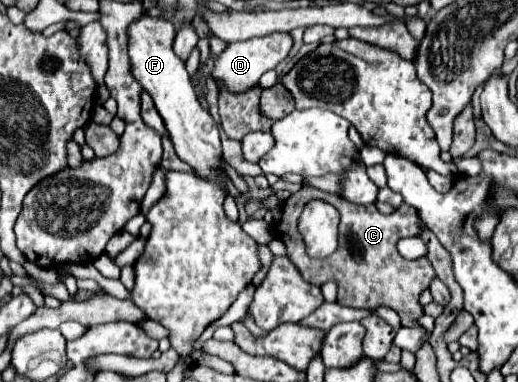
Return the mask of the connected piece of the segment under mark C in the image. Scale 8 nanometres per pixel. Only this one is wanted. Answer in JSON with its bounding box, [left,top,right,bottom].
[275,185,435,327]

